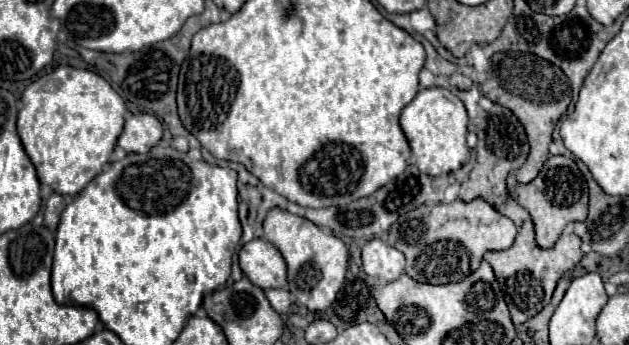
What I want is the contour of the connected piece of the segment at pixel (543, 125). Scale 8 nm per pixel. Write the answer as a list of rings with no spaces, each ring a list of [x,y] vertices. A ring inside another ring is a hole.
[[[499,52],[491,56],[491,68],[487,72],[485,82],[481,84],[481,90],[489,100],[501,106],[507,106],[521,120],[527,132],[531,152],[527,156],[527,162],[517,170],[517,180],[521,184],[531,182],[543,168],[545,160],[549,158],[551,134],[553,134],[557,120],[571,104],[571,86],[569,86],[567,76],[563,74],[561,68],[553,66],[551,62],[539,56],[533,56],[527,52],[525,54],[523,52]]]

